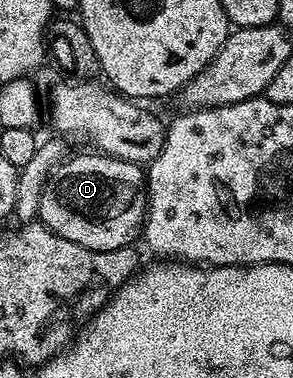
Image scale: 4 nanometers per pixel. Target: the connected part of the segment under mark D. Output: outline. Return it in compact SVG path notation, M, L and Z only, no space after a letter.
M104 154L92 155L70 155L50 172L41 188L40 196L35 200L37 212L41 215L38 216L40 223L59 234L59 238L67 238L67 242L87 246L87 250L106 252L128 248L134 243L136 236L138 239L142 235L145 211L149 208L146 169L140 164L132 164L130 160L120 160Z

